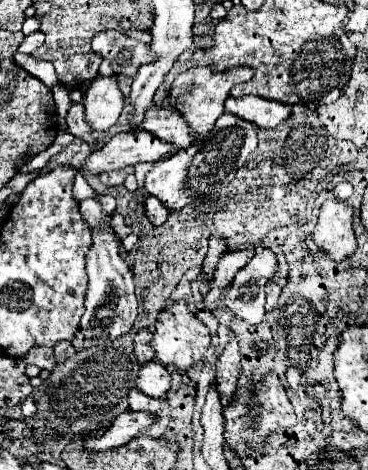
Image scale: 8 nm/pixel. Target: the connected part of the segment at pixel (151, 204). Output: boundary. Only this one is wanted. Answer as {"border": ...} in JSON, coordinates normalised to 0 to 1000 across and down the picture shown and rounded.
{"border":[[[402,417],[402,421],[391,426],[391,438],[397,438],[397,460],[402,460],[402,468],[408,468],[418,481],[440,477],[440,472],[457,464],[457,455],[462,455],[462,447],[451,447],[451,438],[446,438],[424,417]]]}

